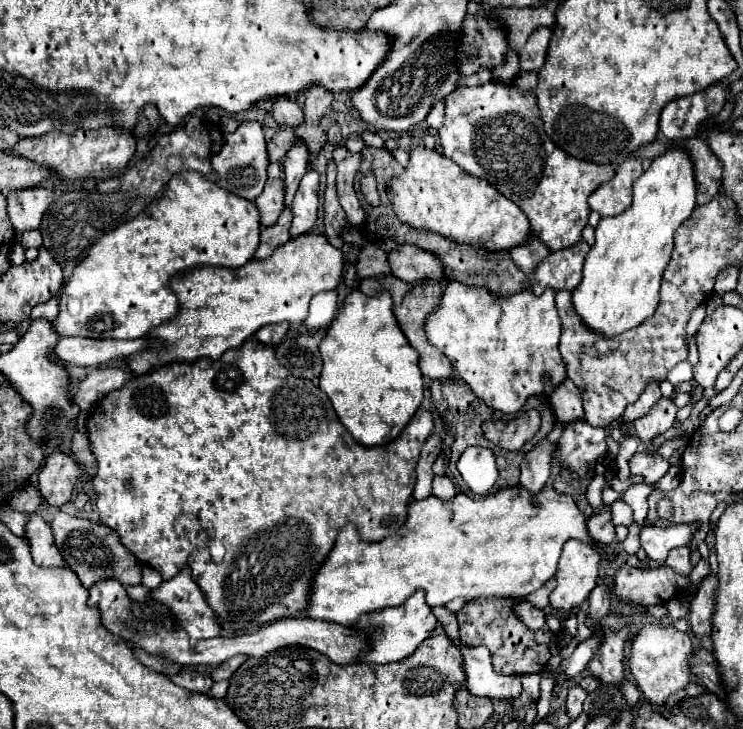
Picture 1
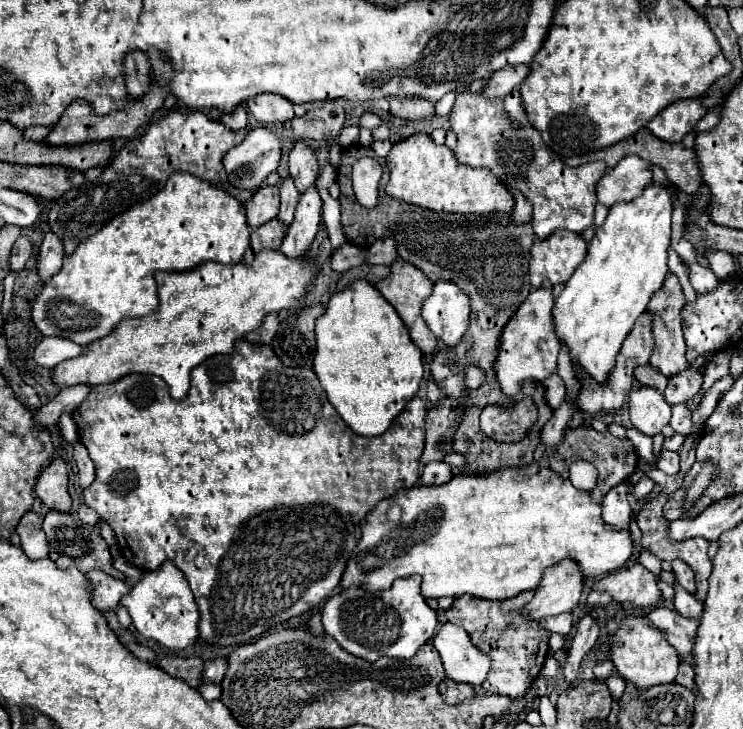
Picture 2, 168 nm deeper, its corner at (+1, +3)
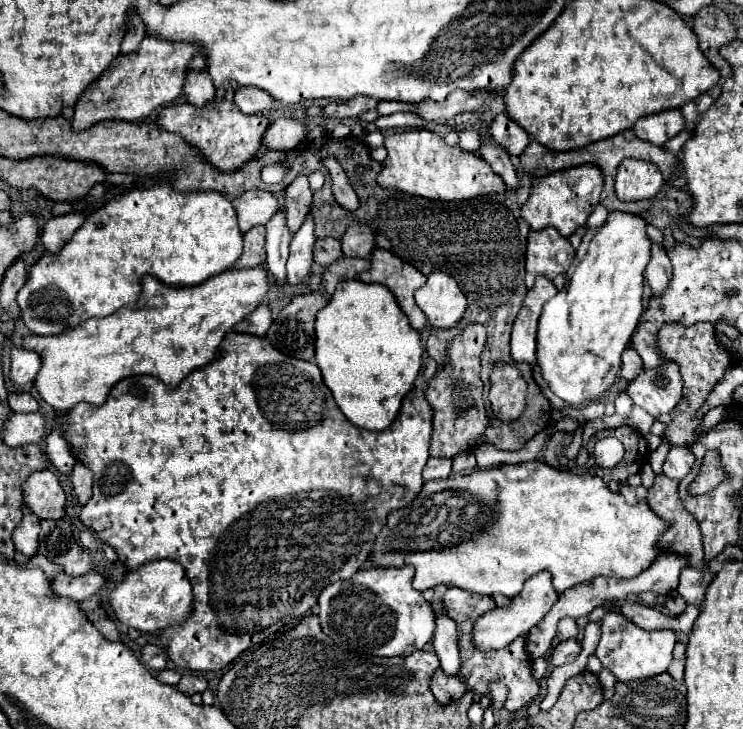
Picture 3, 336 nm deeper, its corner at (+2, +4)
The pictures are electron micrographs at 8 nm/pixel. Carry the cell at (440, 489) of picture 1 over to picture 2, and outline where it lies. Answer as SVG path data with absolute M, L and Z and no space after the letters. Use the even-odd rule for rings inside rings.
M430 462L424 466L420 482L424 486L440 486L452 480L452 468L446 462Z

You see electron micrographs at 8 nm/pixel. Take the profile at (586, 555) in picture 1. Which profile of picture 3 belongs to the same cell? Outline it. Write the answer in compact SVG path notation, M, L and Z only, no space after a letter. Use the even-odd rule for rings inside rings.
M541 571L537 575L533 575L523 591L511 599L511 603L507 607L497 607L489 613L485 613L473 627L473 643L483 649L483 651L491 651L491 649L503 649L507 647L515 637L519 635L527 635L531 627L535 627L549 611L551 607L559 601L559 593L553 591L553 577L547 571Z

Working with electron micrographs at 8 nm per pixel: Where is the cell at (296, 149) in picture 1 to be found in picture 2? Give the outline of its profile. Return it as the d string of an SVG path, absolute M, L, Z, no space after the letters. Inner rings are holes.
M286 178L280 184L280 214L278 214L278 220L284 222L286 228L290 228L290 224L294 220L296 204L298 204L298 190L294 188L294 182L290 178Z

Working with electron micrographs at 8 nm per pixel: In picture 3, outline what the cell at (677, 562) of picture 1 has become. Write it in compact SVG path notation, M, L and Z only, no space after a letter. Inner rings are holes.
M685 567L679 575L679 587L677 587L677 593L689 603L689 605L695 605L695 607L701 607L703 599L705 599L705 589L707 585L711 583L713 579L713 571L697 571L697 569L689 569Z

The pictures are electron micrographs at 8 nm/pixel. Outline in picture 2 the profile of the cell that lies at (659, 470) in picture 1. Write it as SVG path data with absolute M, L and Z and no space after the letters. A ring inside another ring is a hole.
M664 450L664 458L658 460L658 468L660 468L664 474L678 474L678 470L680 470L678 452L668 452L668 450Z

